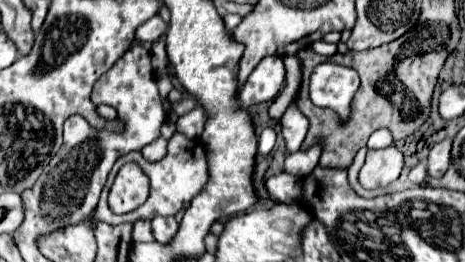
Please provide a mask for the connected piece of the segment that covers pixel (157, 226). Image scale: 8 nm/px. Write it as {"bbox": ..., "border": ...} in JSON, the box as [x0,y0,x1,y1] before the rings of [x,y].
{"bbox":[152,217,178,243],"border":[[[156,217],[152,221],[152,235],[158,243],[168,243],[176,231],[178,231],[178,221],[174,217],[168,217],[168,219]]]}

